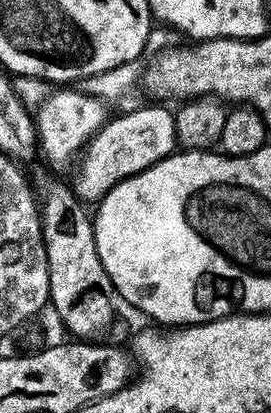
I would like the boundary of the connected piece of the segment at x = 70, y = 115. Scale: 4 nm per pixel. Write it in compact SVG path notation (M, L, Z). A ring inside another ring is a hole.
M55 89L43 101L34 112L35 129L37 132L37 147L53 166L59 167L62 163L67 163L71 158L78 156L84 150L92 138L102 129L109 120L108 104L97 96L86 96L74 89Z

